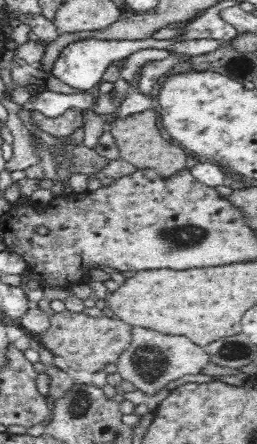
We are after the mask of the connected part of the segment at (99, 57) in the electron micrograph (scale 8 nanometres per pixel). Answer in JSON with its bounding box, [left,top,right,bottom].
[51,37,222,91]

